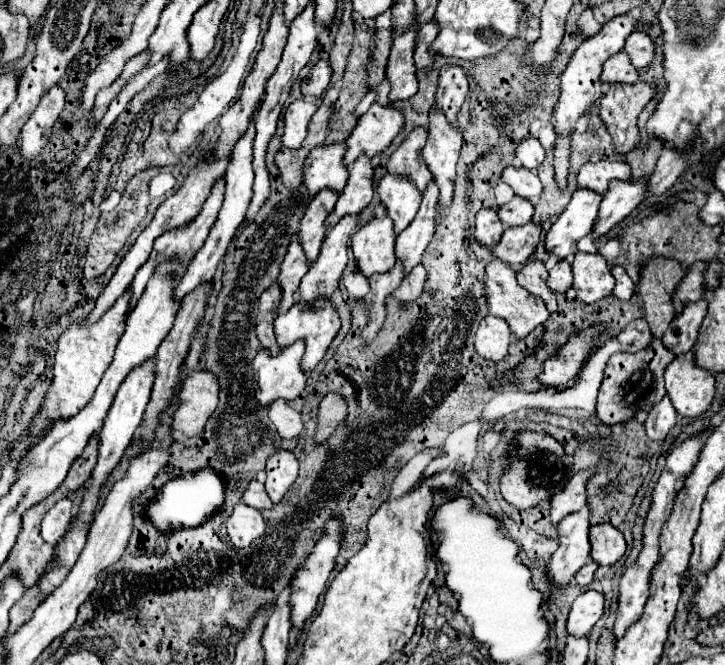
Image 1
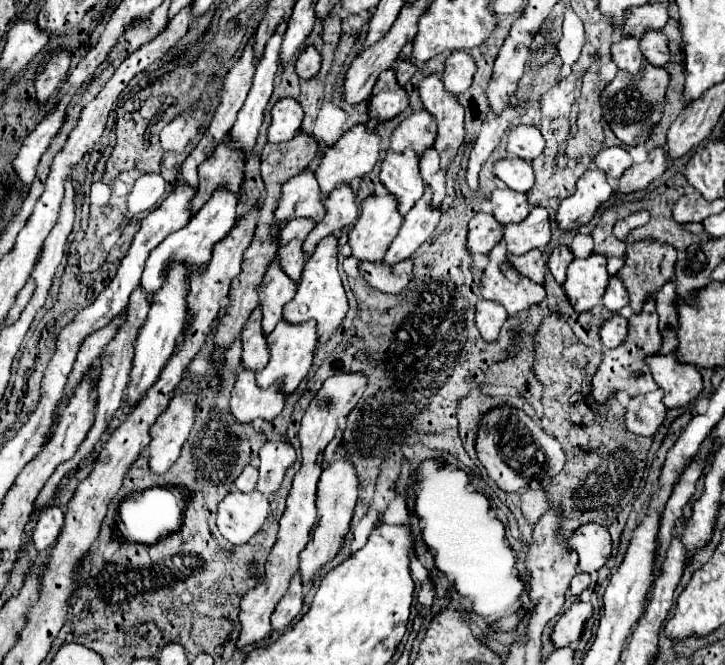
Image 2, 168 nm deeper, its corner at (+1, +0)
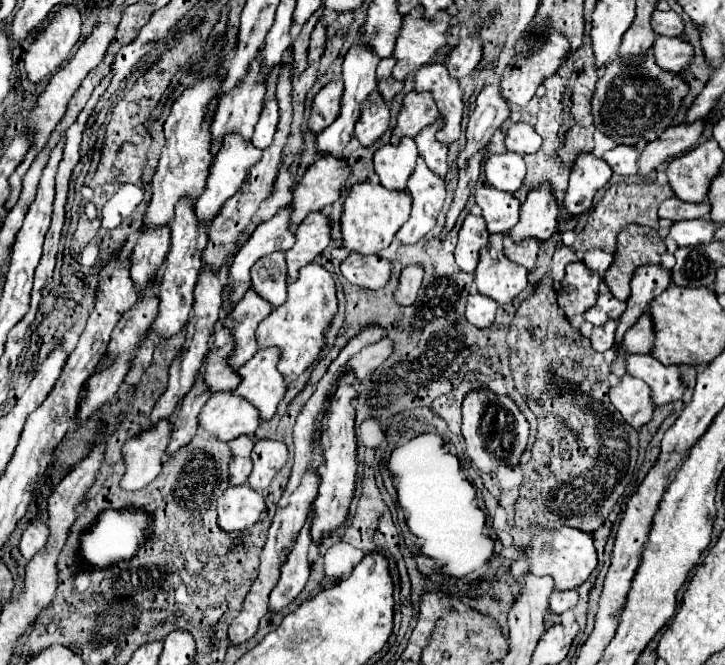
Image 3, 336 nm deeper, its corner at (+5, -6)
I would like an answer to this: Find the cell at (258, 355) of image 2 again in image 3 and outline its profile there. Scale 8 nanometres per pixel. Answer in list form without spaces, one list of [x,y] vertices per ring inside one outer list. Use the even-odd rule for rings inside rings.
[[[216,324],[212,338],[214,346],[206,352],[206,360],[202,366],[204,382],[212,394],[230,392],[234,390],[234,386],[238,386],[236,370],[230,370],[226,366],[226,354],[230,354],[230,334],[226,334],[226,330]]]

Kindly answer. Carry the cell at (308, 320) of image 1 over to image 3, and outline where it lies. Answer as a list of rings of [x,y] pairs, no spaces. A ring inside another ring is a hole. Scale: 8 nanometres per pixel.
[[[258,350],[244,366],[238,368],[240,386],[232,394],[248,400],[260,412],[260,422],[276,414],[276,406],[286,392],[286,382],[276,370],[278,350]]]

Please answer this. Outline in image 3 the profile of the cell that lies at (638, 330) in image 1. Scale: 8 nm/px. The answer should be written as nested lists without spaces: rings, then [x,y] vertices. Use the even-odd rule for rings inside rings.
[[[610,320],[606,322],[604,326],[598,326],[592,330],[592,336],[590,336],[590,342],[592,342],[592,348],[596,352],[606,352],[614,346],[614,332],[616,332],[616,322]]]

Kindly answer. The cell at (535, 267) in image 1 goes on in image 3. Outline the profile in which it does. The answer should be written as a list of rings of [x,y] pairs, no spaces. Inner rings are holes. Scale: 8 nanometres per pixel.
[[[506,232],[504,234],[504,250],[506,250],[506,256],[522,266],[526,266],[528,270],[534,268],[534,262],[536,262],[536,254],[538,254],[538,242],[534,238],[528,238],[524,240],[522,244],[516,244],[510,234]]]

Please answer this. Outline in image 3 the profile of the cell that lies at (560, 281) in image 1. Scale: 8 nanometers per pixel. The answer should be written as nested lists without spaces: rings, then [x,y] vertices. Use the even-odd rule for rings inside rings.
[[[558,242],[558,244],[556,244],[554,258],[552,258],[552,278],[554,278],[554,282],[560,282],[560,280],[564,278],[564,268],[566,268],[566,264],[576,262],[576,260],[578,260],[578,256],[574,254],[574,250],[568,248],[566,244]]]

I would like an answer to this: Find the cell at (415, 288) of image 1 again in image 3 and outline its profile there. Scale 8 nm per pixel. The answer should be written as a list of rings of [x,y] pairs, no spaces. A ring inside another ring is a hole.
[[[350,252],[340,264],[340,272],[348,282],[376,290],[386,286],[390,278],[390,262],[378,254]]]

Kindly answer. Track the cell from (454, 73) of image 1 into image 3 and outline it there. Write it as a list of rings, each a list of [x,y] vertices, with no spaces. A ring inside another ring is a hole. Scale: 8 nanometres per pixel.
[[[466,34],[448,54],[448,72],[460,80],[464,74],[470,74],[482,60],[482,40],[474,34]]]

